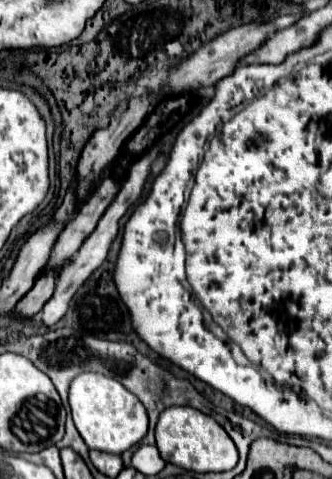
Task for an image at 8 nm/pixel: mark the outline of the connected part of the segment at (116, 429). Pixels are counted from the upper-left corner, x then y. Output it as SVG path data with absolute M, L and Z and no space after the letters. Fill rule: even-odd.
M82 372L72 380L70 410L74 424L90 450L122 454L128 448L136 446L148 430L148 414L142 402L114 378L106 378L96 372Z

